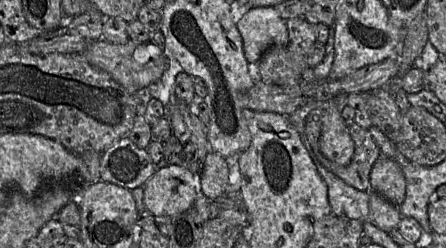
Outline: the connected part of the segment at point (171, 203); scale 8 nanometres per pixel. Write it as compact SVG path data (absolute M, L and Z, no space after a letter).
M176 165L156 169L142 186L145 208L155 217L172 217L188 210L194 206L199 178L200 175Z

